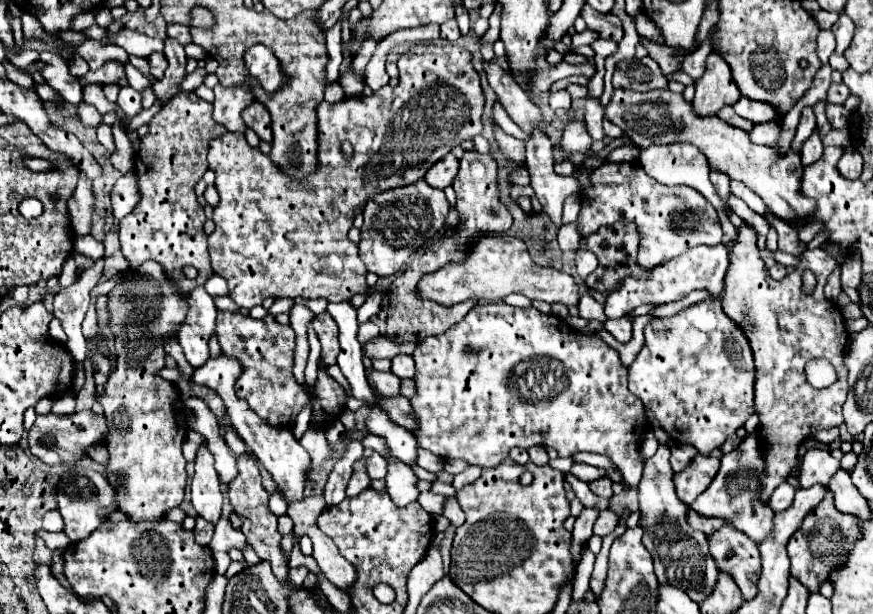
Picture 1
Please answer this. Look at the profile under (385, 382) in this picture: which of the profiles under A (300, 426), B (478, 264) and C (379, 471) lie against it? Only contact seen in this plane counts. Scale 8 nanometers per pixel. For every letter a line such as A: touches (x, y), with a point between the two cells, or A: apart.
A: apart
B: apart
C: apart

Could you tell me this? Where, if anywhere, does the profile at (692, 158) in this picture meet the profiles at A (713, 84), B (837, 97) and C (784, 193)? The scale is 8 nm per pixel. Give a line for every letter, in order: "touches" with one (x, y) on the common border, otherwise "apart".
A: apart
B: apart
C: touches (704, 154)

